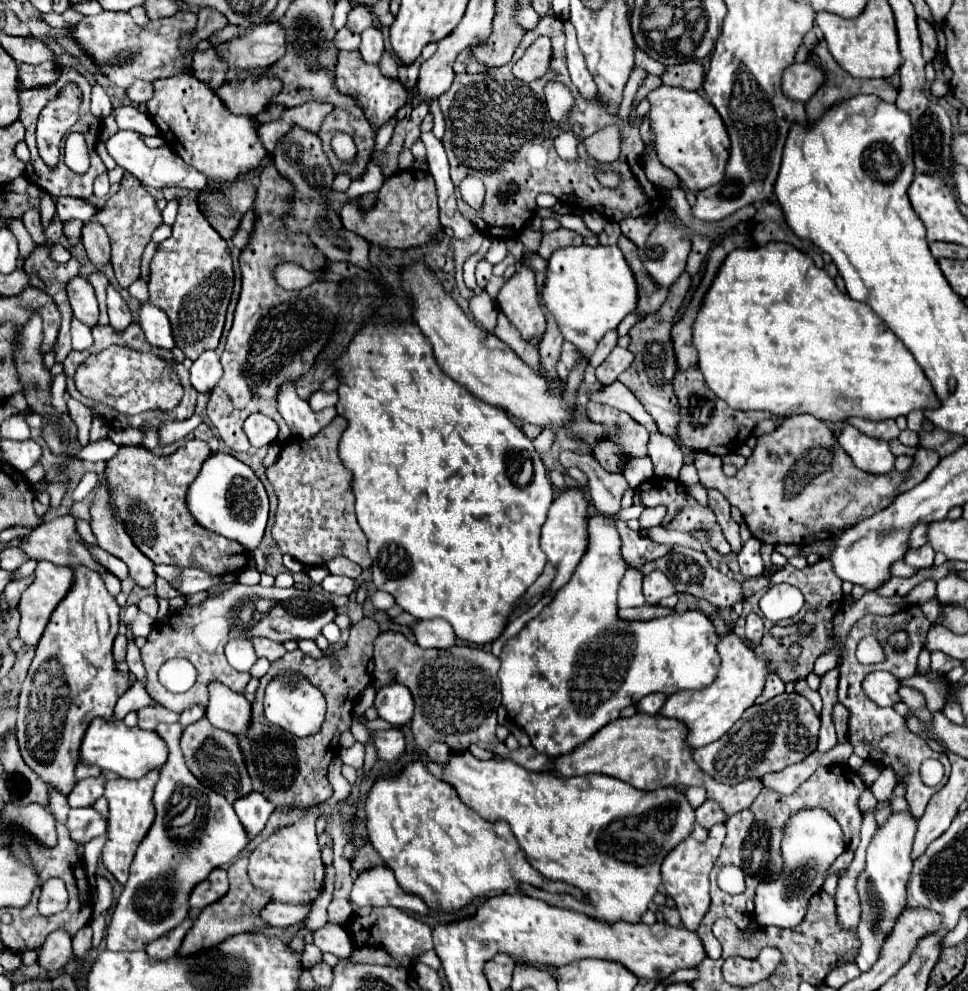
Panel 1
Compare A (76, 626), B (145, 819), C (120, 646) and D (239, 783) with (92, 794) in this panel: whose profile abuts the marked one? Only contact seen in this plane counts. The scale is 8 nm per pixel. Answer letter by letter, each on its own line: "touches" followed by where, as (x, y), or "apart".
A: touches (72, 790)
B: touches (103, 788)
C: apart
D: apart

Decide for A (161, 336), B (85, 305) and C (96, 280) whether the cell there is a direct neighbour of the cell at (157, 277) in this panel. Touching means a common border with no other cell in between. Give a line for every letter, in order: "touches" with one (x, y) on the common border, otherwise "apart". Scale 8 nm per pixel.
A: touches (168, 320)
B: apart
C: apart

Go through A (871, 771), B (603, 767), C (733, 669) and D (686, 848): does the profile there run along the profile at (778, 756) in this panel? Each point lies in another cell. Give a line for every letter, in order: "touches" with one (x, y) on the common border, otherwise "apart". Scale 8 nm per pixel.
A: apart
B: touches (715, 779)
C: touches (727, 731)
D: apart

